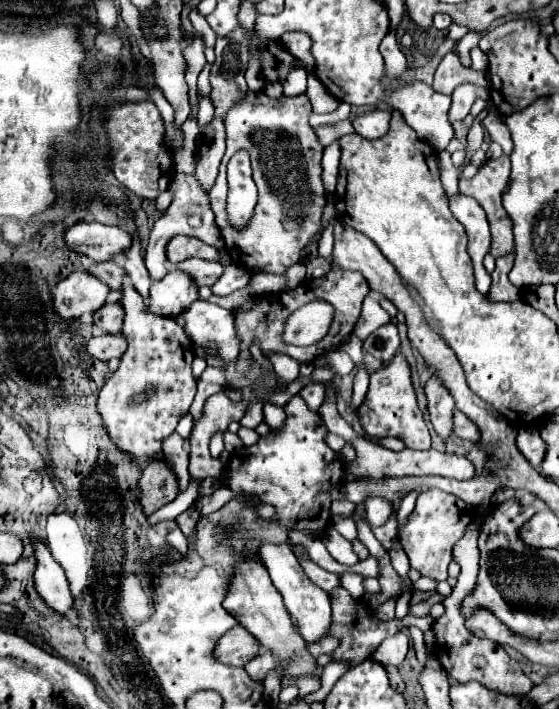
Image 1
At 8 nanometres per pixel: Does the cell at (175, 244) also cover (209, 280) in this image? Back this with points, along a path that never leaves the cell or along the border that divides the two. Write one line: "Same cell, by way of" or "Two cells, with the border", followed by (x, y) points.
Two cells, with the border (169, 264), (181, 263), (183, 260), (192, 257), (197, 257), (202, 258), (203, 260), (210, 260), (210, 262), (219, 262), (224, 268)

